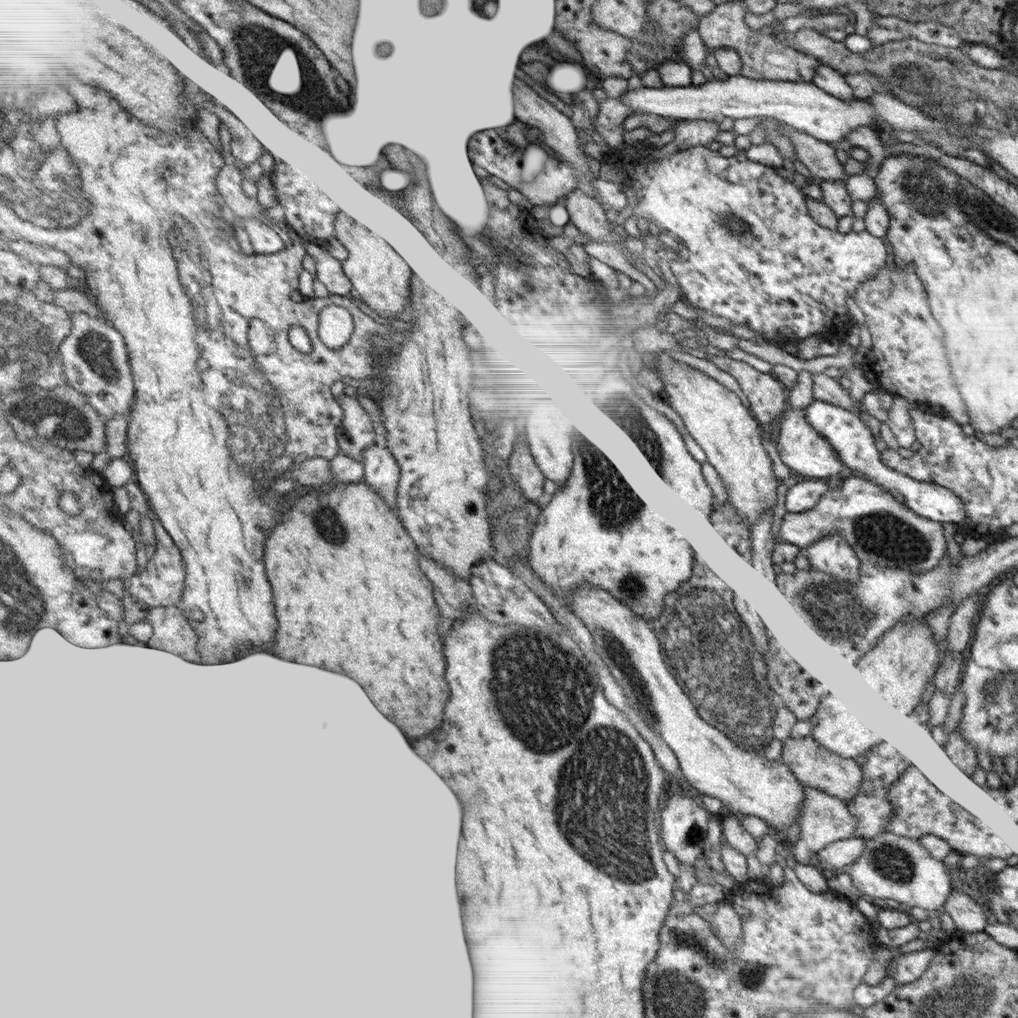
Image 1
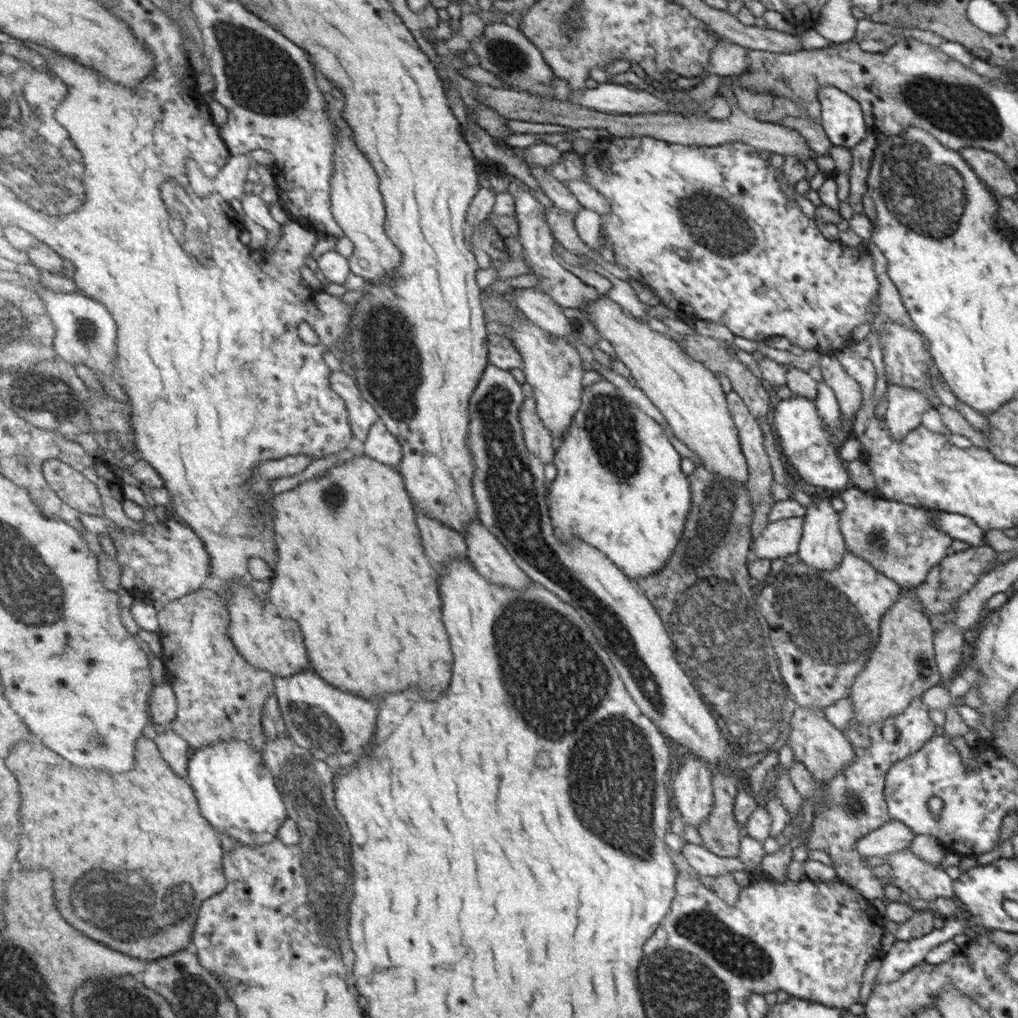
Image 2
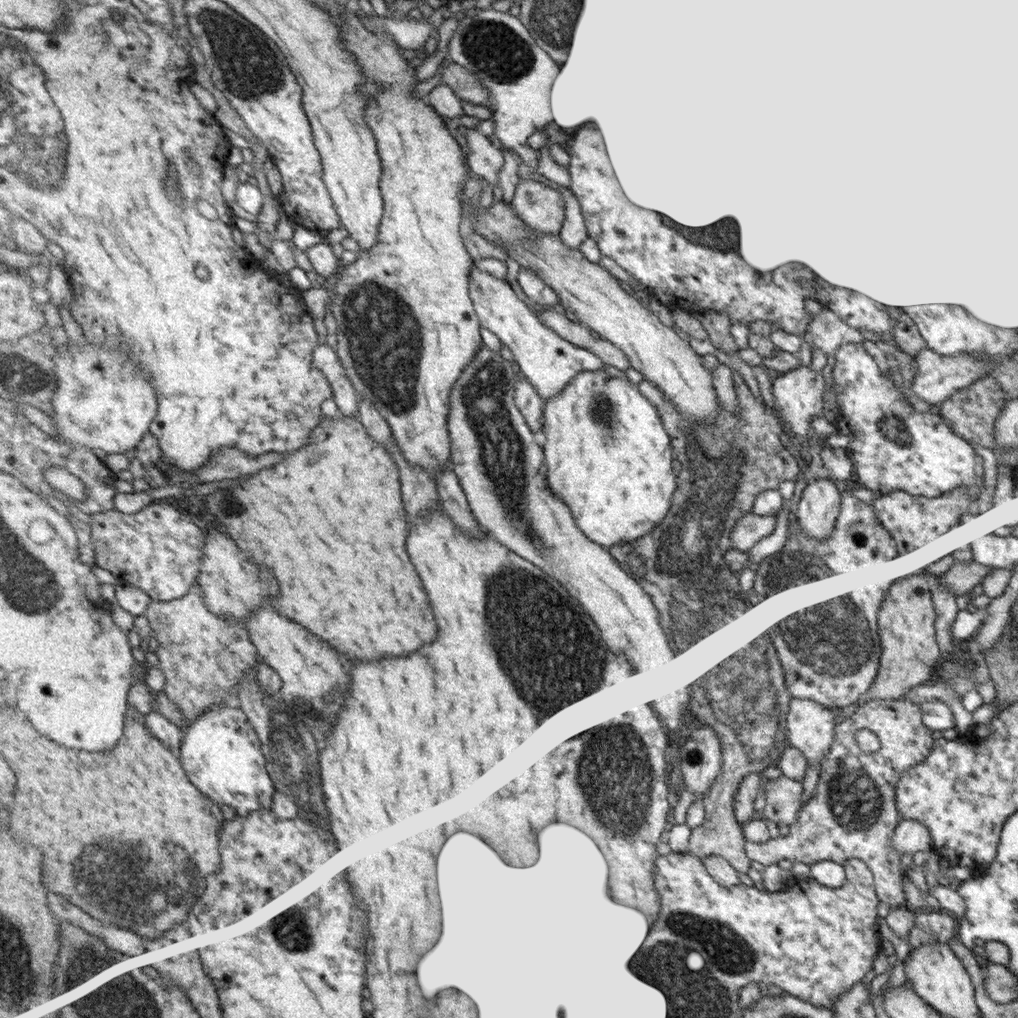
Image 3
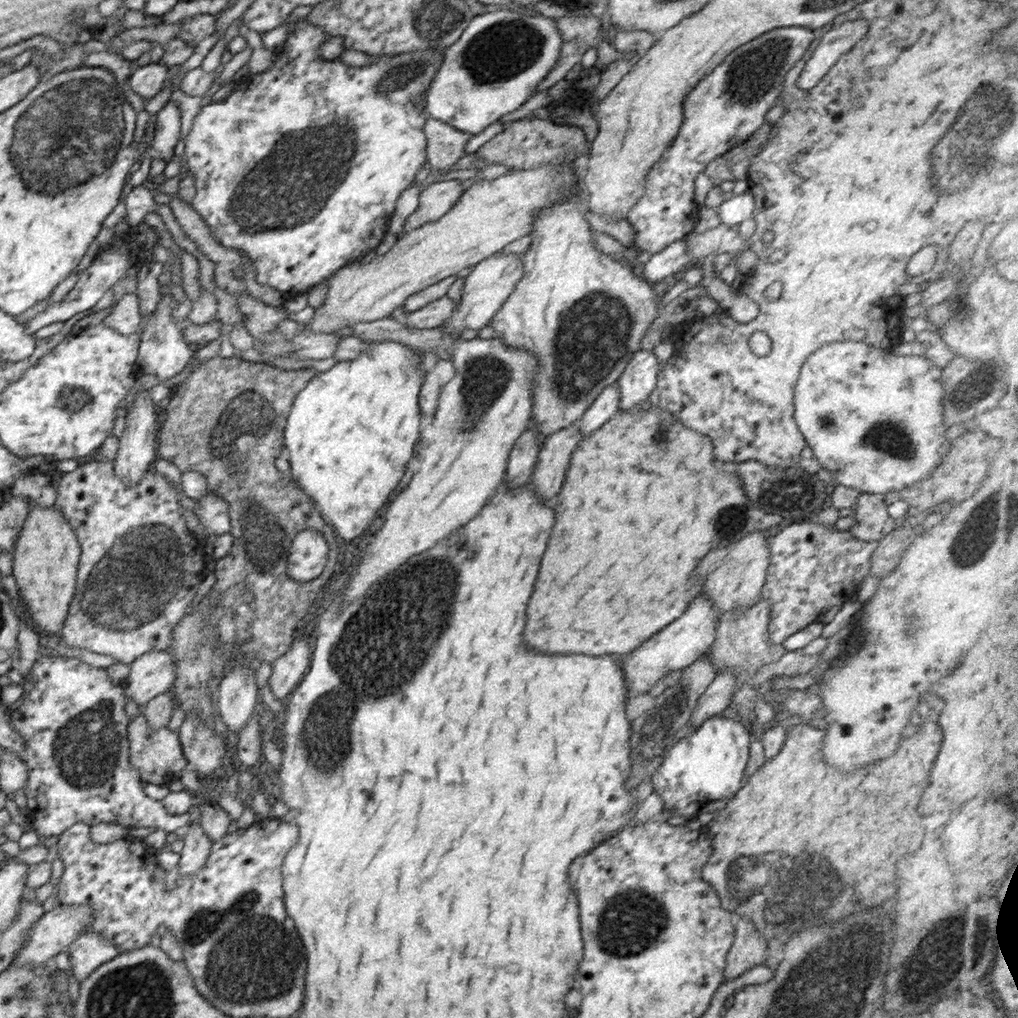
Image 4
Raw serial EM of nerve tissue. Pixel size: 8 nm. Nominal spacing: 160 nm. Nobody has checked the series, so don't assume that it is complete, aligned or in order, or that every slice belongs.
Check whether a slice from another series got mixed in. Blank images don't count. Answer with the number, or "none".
none

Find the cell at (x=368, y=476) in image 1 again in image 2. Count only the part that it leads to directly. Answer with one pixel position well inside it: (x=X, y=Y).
(x=381, y=444)

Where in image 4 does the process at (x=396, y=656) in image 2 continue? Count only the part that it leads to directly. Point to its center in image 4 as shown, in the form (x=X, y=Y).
(x=641, y=503)

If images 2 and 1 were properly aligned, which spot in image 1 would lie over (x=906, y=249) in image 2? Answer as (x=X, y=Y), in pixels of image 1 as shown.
(x=908, y=246)

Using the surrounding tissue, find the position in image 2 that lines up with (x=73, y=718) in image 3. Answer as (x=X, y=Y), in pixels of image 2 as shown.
(x=79, y=730)

